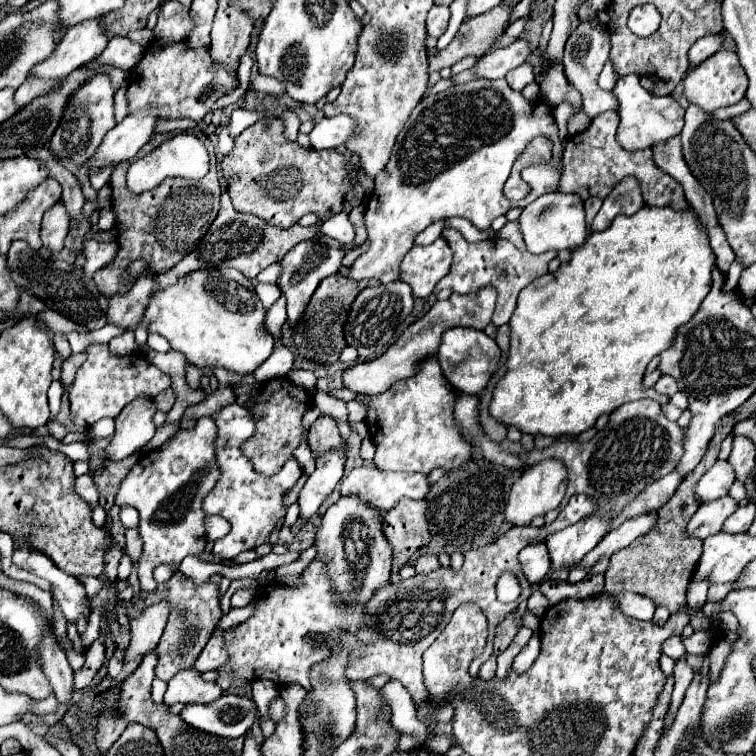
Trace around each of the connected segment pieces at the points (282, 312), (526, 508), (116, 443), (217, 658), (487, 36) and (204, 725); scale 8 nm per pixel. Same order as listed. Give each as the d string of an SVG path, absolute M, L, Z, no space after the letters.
M280 296L268 310L266 310L266 318L264 318L264 324L268 328L268 332L274 336L276 344L280 340L280 328L284 326L286 322L286 304L284 304L284 296Z
M544 460L540 464L526 468L510 490L504 510L506 522L510 526L528 526L536 516L544 516L546 512L558 508L558 504L564 498L566 484L568 484L568 474L564 472L564 464L560 464L558 460Z
M144 396L128 404L124 412L116 416L116 432L104 450L104 458L120 462L130 454L142 450L156 432L156 426L152 424L154 412L154 402Z
M216 632L216 634L212 634L210 642L202 650L202 654L198 656L194 668L198 672L216 670L220 664L224 664L224 660L228 660L228 652L224 652L224 638L222 638L222 632Z
M496 6L484 16L476 16L476 20L466 20L456 32L452 44L448 44L448 48L438 52L436 56L430 56L430 72L454 66L468 54L482 56L504 34L508 16L510 8Z
M222 694L222 698L210 704L190 704L180 714L190 726L222 736L222 738L238 738L246 734L252 724L258 720L256 704L246 696Z

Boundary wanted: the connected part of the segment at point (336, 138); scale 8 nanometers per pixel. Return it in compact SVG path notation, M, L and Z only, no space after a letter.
M340 114L334 118L322 118L308 134L308 138L316 150L324 150L342 146L348 138L354 136L354 132L356 132L356 120L352 120L346 114Z

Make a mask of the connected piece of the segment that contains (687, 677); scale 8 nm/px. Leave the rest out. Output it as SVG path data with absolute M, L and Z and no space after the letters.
M684 658L676 660L676 666L674 666L674 692L672 692L672 702L670 702L672 714L678 712L678 708L682 704L682 698L684 698L684 692L690 684L692 676L694 676L694 670L688 666L688 662Z

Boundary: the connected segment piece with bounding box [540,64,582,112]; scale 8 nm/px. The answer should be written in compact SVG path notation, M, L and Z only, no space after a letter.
M556 64L556 68L548 68L548 72L542 72L542 80L540 80L540 96L542 100L550 102L552 106L558 106L562 102L572 104L574 112L578 112L582 108L582 98L580 92L576 92L562 70L562 64Z

